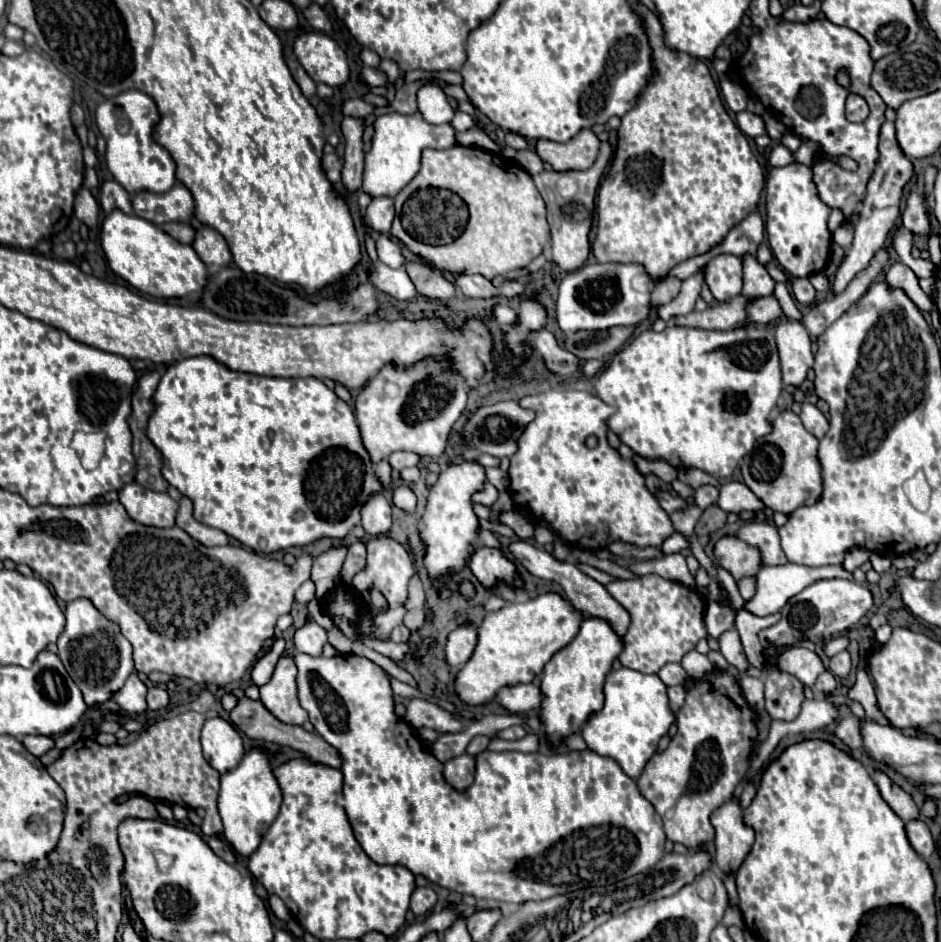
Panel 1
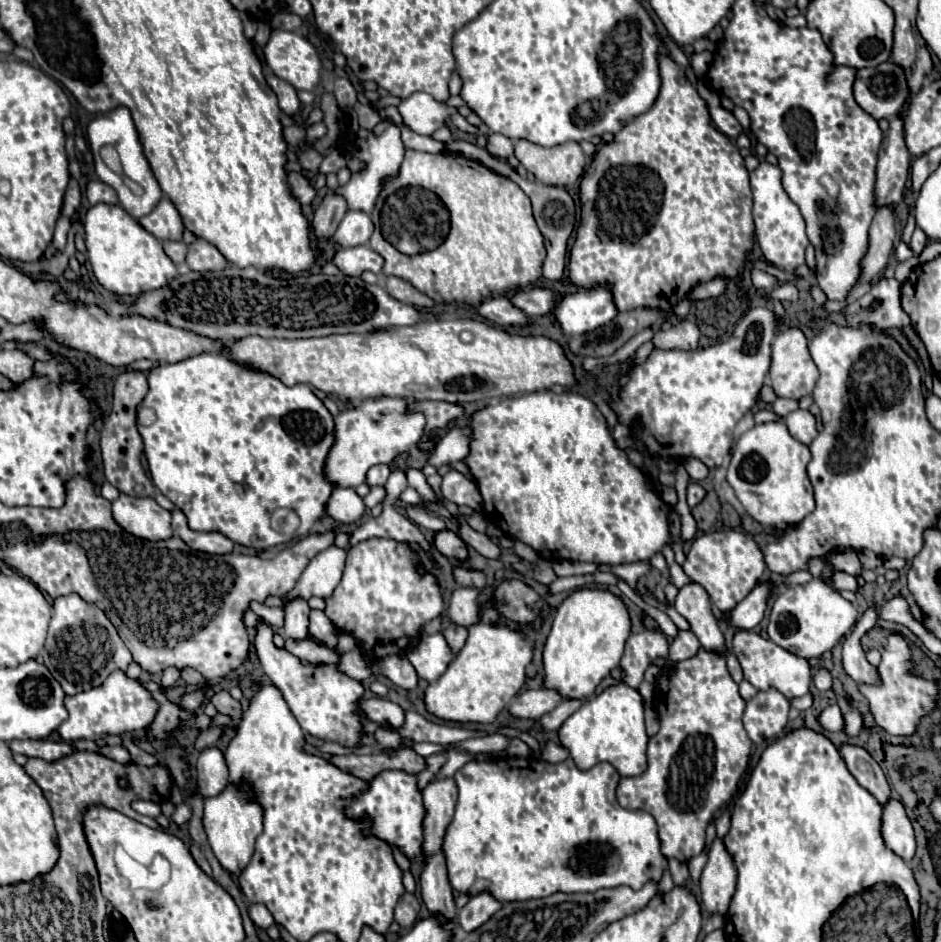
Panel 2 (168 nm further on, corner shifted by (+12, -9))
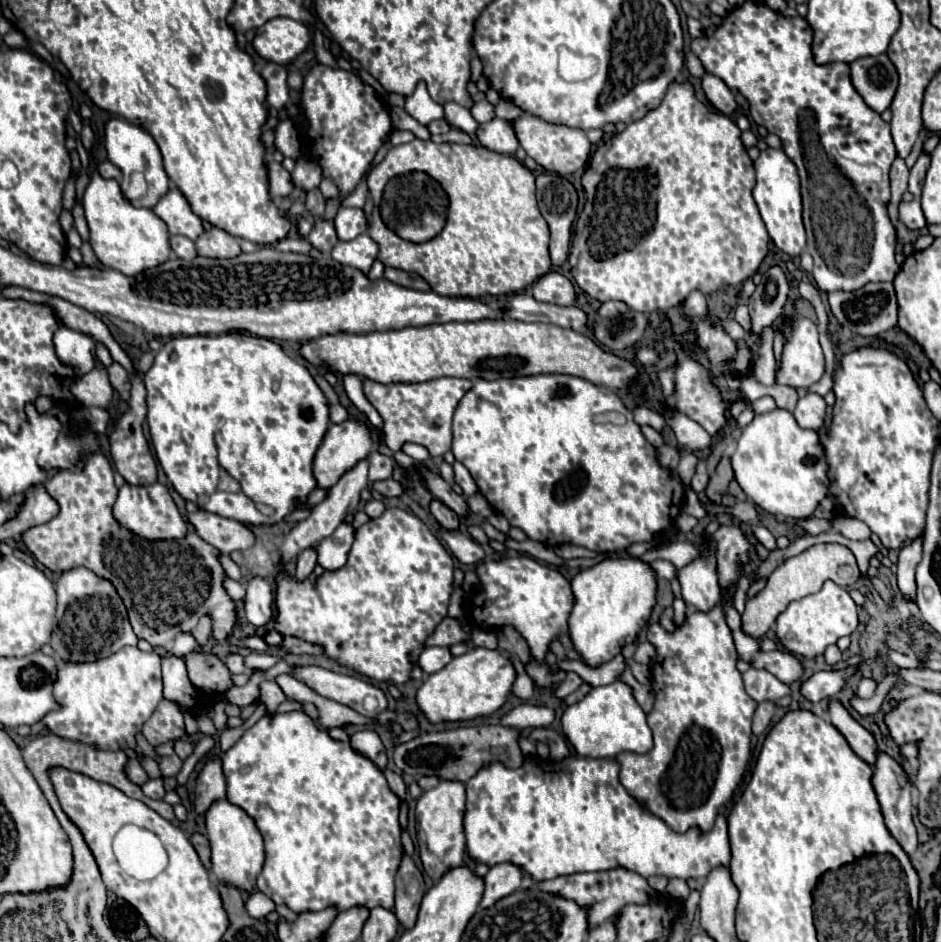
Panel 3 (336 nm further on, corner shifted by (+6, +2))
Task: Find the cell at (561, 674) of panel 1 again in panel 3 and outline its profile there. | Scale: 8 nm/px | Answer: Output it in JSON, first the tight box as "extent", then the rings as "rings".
{"extent":[569,559,657,667],"rings":[[[605,559],[589,569],[579,571],[571,581],[573,591],[573,609],[569,613],[569,639],[575,647],[575,651],[581,655],[581,661],[589,667],[601,667],[607,661],[611,661],[615,655],[621,653],[621,649],[637,637],[641,627],[647,623],[651,609],[655,605],[655,587],[657,577],[651,571],[647,563],[641,563],[639,559]]]}

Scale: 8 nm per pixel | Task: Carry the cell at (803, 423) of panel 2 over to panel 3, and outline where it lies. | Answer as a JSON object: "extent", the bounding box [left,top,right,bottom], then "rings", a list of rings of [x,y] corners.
{"extent":[793,393,827,431],"rings":[[[809,393],[807,397],[801,397],[797,401],[795,411],[793,411],[797,425],[803,427],[803,429],[817,431],[825,421],[825,407],[827,405],[825,405],[823,397],[817,395],[817,393]]]}

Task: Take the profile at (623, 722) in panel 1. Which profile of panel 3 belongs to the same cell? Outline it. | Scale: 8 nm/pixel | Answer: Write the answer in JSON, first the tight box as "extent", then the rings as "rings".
{"extent":[561,681,653,757],"rings":[[[625,681],[595,687],[575,705],[569,705],[561,717],[563,733],[581,757],[615,757],[623,751],[645,753],[653,749],[653,735],[647,725],[645,711],[633,697],[633,689]]]}

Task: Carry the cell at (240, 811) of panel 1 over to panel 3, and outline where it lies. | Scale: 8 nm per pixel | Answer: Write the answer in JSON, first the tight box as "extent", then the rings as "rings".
{"extent":[205,799,265,893],"rings":[[[227,799],[213,801],[205,817],[207,817],[207,835],[209,835],[211,851],[213,851],[211,861],[213,861],[213,871],[217,879],[251,893],[255,887],[255,877],[259,875],[263,867],[263,859],[265,859],[263,837],[257,831],[255,819],[249,817],[241,807],[229,803]]]}

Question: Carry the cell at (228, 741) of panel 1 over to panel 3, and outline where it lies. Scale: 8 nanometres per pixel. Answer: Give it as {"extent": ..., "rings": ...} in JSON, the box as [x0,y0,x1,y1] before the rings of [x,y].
{"extent":[195,755,227,813],"rings":[[[213,755],[207,759],[205,767],[197,777],[195,809],[197,813],[205,813],[213,801],[225,799],[225,797],[227,797],[227,779],[221,767],[221,757]]]}

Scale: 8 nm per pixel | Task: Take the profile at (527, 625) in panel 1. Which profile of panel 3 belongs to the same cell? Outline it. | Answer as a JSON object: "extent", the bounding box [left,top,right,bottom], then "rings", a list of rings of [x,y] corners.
{"extent":[417,647,517,723],"rings":[[[473,647],[465,655],[453,657],[441,671],[429,675],[417,691],[417,705],[431,723],[439,721],[469,721],[495,713],[511,693],[517,679],[515,667],[501,649]]]}

